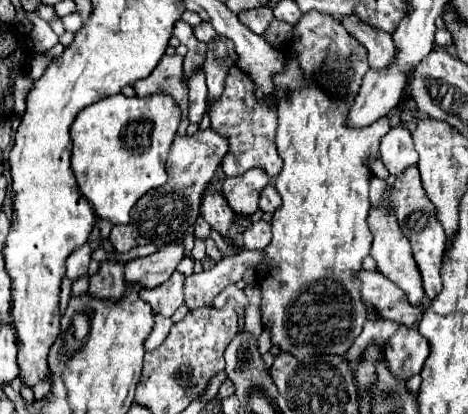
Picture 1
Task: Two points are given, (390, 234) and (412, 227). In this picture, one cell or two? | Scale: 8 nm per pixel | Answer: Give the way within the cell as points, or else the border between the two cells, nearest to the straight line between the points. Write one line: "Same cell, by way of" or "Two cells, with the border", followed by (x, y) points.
Two cells, with the border (395, 177), (393, 193), (391, 193), (391, 203), (395, 206), (398, 224), (406, 238), (410, 241), (414, 262), (420, 271), (426, 302)

